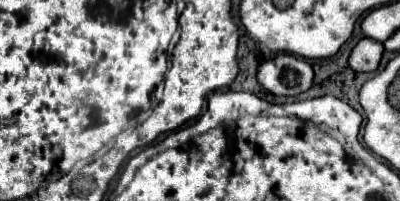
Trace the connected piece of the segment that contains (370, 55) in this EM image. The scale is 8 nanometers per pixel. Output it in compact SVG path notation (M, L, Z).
M362 38L352 50L352 54L348 58L348 66L356 72L374 72L380 64L382 52L384 52L384 48L380 42L372 40L372 38Z

